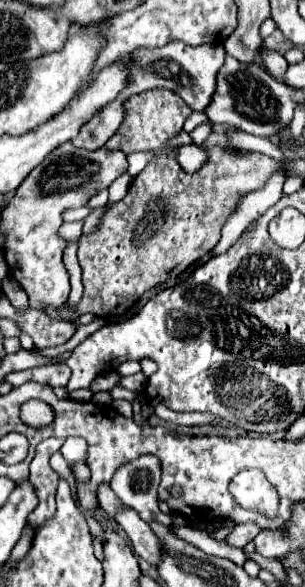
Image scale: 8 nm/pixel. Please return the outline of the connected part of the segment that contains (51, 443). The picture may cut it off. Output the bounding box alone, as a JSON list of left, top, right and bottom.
[29,438,65,530]

